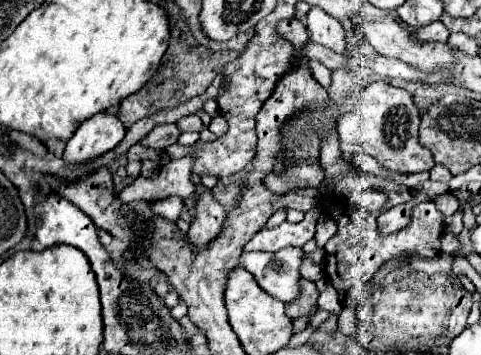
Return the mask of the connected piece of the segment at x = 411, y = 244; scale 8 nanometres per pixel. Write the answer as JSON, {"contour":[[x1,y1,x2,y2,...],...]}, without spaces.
{"contour":[[332,198,328,204,336,224,338,232,326,242,326,274,328,282,338,290,340,302,346,304,346,296,354,286,366,284,374,272,386,264,388,260,402,258,402,256,420,256,420,258,434,258,440,252,440,236,444,232,444,216,436,210,434,202,422,202,416,208,412,208,412,222,404,230,392,236,380,236,376,228,376,214,364,212,364,210,352,210,354,206,348,206,346,202,338,202]]}

